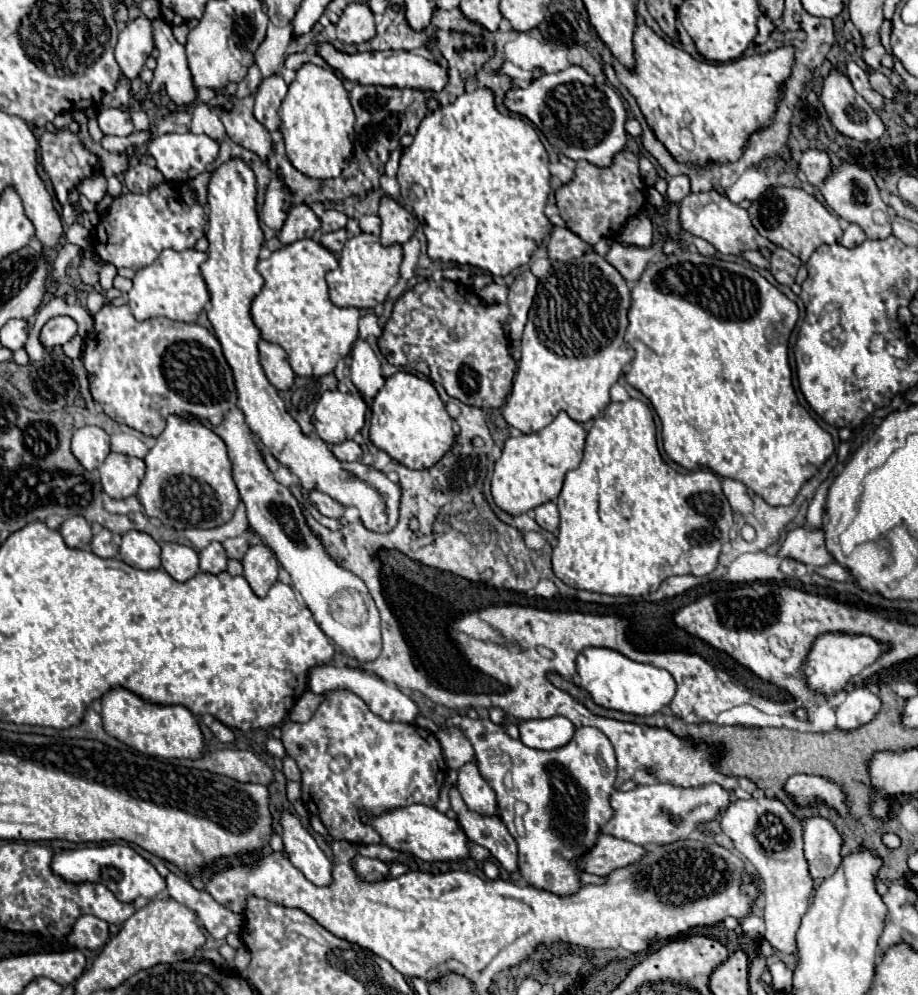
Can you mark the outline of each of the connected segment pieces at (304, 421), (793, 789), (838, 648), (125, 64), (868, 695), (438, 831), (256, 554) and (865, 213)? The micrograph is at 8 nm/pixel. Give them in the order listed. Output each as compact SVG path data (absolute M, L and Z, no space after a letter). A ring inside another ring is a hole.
M326 374L320 378L296 376L294 386L280 394L286 400L286 408L290 410L292 418L302 426L302 432L314 436L314 424L312 424L314 406L326 390L336 390L336 388L338 388L338 380L334 374Z
M794 774L786 780L784 790L790 794L790 798L798 806L808 804L826 804L834 808L840 816L848 816L846 806L846 792L838 782L832 782L822 776L810 776L810 774Z
M824 632L820 634L806 660L804 660L804 666L802 668L808 668L806 672L806 684L810 690L826 696L826 698L834 698L836 694L840 694L844 690L844 686L854 678L858 676L866 666L874 664L882 654L890 652L890 646L884 644L884 642L878 642L874 640L872 636L866 636L866 634L848 634L848 632Z
M138 16L136 20L128 22L118 32L116 44L116 60L120 64L122 74L134 80L144 68L146 58L152 54L152 48L154 48L152 20L146 16Z
M854 688L850 690L842 702L836 708L838 724L836 728L850 732L864 724L868 724L880 710L882 702L876 694L872 694L868 688Z
M412 804L406 808L396 808L396 810L384 812L376 818L372 818L370 824L382 836L382 842L386 846L408 852L416 858L422 858L428 862L458 862L458 860L470 858L468 836L460 828L458 820L448 818L446 814L438 812L436 808L424 806L424 804Z
M264 544L250 546L242 558L242 566L244 578L250 582L252 590L258 596L264 596L278 578L278 560L274 558L272 550Z
M840 162L840 164L834 166L834 174L830 174L826 178L826 182L820 186L820 192L822 192L824 200L826 200L826 204L840 218L844 218L844 220L848 220L852 224L858 224L866 232L866 236L870 240L884 240L884 238L888 238L892 234L890 220L888 220L888 214L886 214L888 206L882 202L880 194L878 194L878 188L874 184L874 178L866 170L862 170L862 168L854 166L854 164L848 164L848 162ZM878 212L884 216L882 222L876 222Z

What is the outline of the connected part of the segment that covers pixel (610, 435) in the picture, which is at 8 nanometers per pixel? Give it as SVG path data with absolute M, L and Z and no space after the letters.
M630 398L628 402L608 404L608 408L594 420L592 428L588 430L584 458L582 458L580 466L566 474L564 488L558 496L558 510L560 510L560 532L558 532L558 544L552 550L552 570L554 570L554 574L564 584L568 584L572 588L580 588L580 590L588 590L588 592L600 592L600 594L608 594L608 596L644 596L644 594L658 590L658 586L668 576L674 576L674 574L706 576L706 574L710 574L718 564L720 548L722 548L722 544L728 542L728 534L730 534L730 528L734 524L730 504L726 502L726 496L722 494L720 478L710 470L696 470L696 472L680 474L680 472L672 470L670 466L666 466L666 462L662 460L658 446L656 446L656 426L654 426L652 412L644 402L634 400L634 398Z

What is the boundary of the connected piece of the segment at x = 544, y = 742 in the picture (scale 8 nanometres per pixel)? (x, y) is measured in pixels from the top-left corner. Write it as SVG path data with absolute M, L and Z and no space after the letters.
M552 716L544 720L528 720L520 726L520 740L536 750L556 750L570 742L574 736L574 724L564 716Z

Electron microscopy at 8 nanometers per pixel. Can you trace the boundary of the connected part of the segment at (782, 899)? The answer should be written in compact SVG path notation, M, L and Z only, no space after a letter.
M736 800L722 816L722 832L728 834L736 850L750 860L764 882L764 920L766 940L780 952L796 956L796 932L802 914L808 910L812 878L802 852L802 824L788 812L780 800Z

